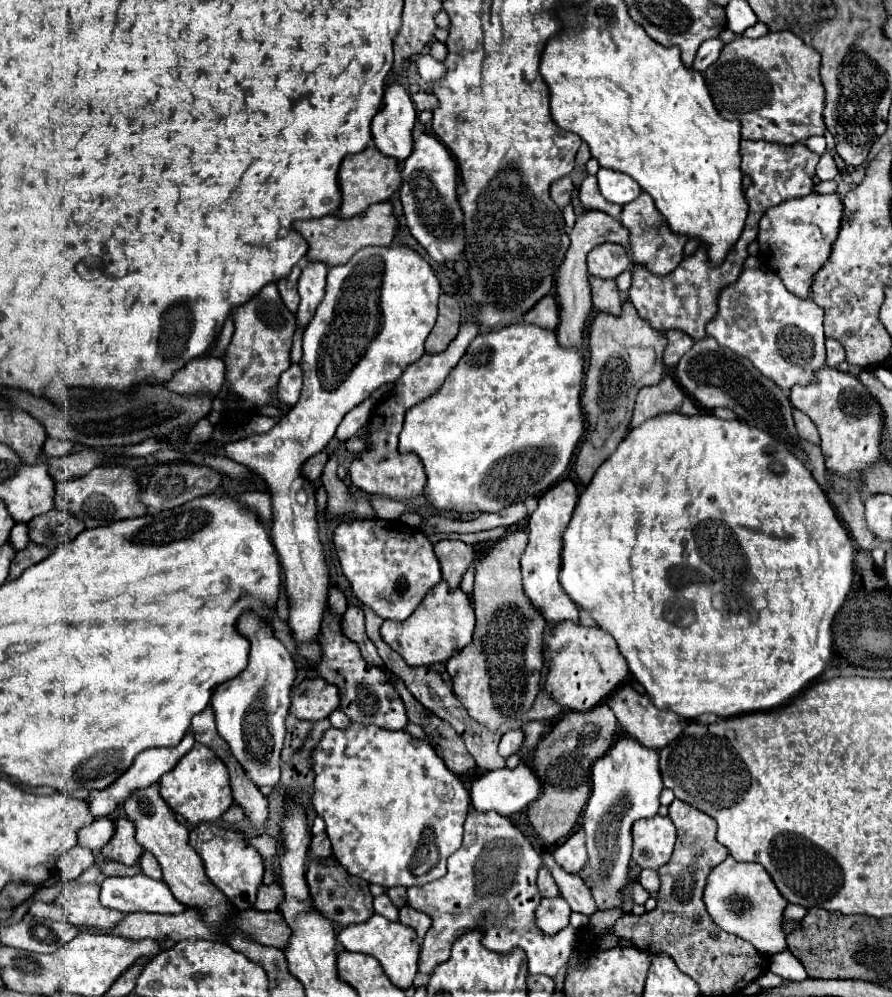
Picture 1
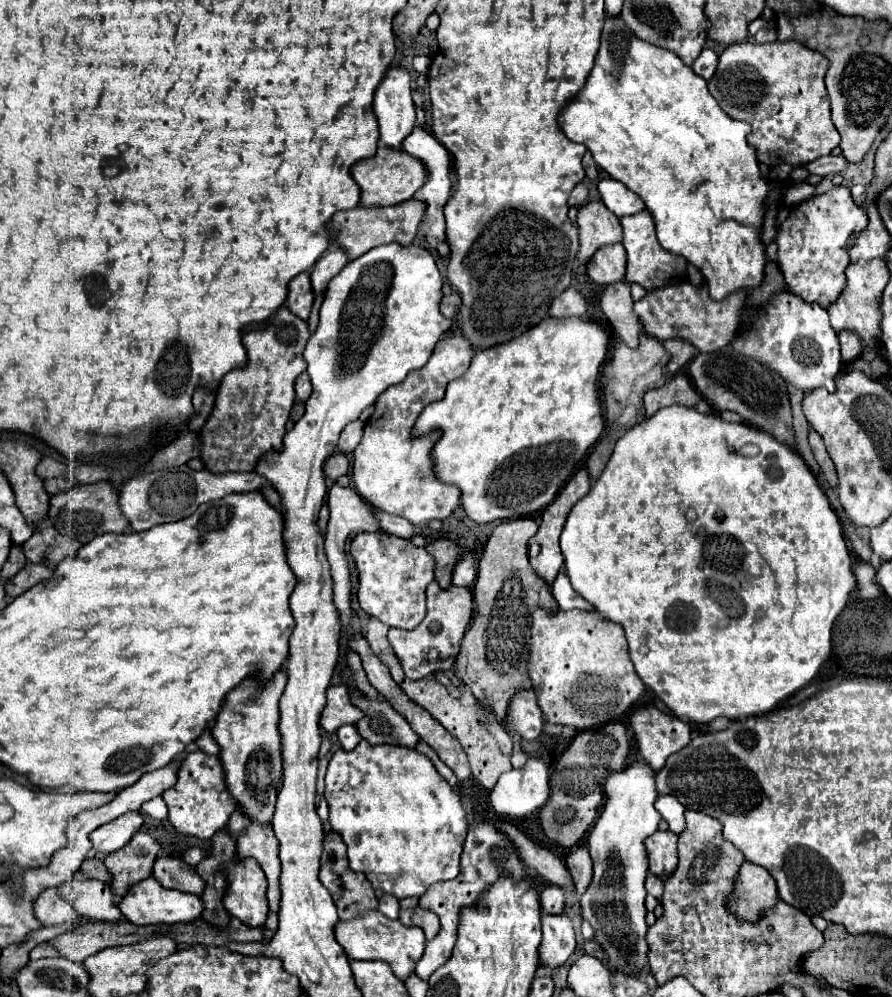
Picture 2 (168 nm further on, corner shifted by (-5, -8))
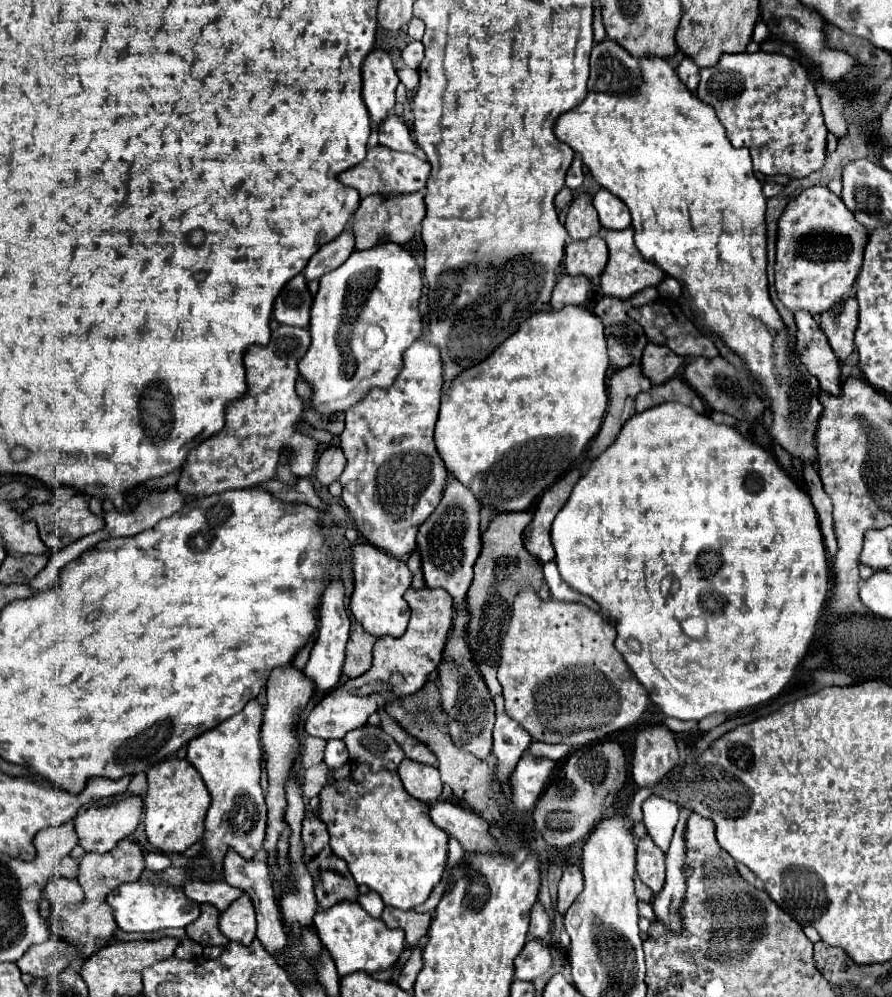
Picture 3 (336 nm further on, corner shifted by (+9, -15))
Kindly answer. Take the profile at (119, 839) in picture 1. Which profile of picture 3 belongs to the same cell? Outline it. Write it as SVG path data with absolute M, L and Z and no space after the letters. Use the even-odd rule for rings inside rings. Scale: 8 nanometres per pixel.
M123 839L113 851L103 853L103 855L87 853L79 863L79 875L77 875L77 881L85 891L85 903L77 911L57 909L55 917L49 921L53 935L59 939L77 943L81 947L81 953L85 953L85 957L89 957L97 949L105 947L113 939L113 931L117 929L117 923L113 923L113 909L105 901L107 893L113 891L115 887L119 887L121 883L137 881L143 869L145 869L143 851L139 849L139 845L135 841L129 841L129 839Z

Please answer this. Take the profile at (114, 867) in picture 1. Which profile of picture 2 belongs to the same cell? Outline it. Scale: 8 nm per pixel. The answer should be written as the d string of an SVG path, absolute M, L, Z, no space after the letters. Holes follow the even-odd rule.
M89 858L89 860L85 860L83 866L81 866L81 874L83 874L85 878L95 878L95 880L109 882L109 872L107 872L103 860L99 860L99 858Z

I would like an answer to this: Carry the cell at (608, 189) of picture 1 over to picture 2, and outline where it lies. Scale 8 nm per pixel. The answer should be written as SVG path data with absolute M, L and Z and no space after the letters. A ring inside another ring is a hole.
M605 178L599 182L599 194L601 194L605 206L619 218L645 210L643 200L635 192L631 192L625 184L621 184L613 178Z

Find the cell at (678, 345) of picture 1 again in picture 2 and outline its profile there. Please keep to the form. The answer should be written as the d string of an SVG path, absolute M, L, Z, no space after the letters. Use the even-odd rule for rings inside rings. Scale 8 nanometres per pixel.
M681 338L665 340L663 346L665 346L665 350L671 354L671 360L669 360L669 364L667 364L667 372L669 372L671 376L677 374L685 364L689 364L689 362L695 358L695 354L697 354L695 346L689 344L687 340L681 340Z

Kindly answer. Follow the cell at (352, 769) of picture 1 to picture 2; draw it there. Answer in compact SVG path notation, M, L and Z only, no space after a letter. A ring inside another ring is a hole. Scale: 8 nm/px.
M361 740L353 752L337 750L325 776L329 824L347 844L349 866L363 872L373 888L397 896L423 896L435 882L459 874L467 818L459 796L417 750L371 746Z

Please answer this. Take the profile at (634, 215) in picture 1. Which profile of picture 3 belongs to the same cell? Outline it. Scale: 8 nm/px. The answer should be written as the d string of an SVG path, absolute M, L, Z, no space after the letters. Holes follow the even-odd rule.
M633 227L621 231L605 231L605 243L609 247L609 261L601 275L601 291L617 299L627 299L645 287L657 287L665 279L665 271L657 265L645 261L633 243Z

